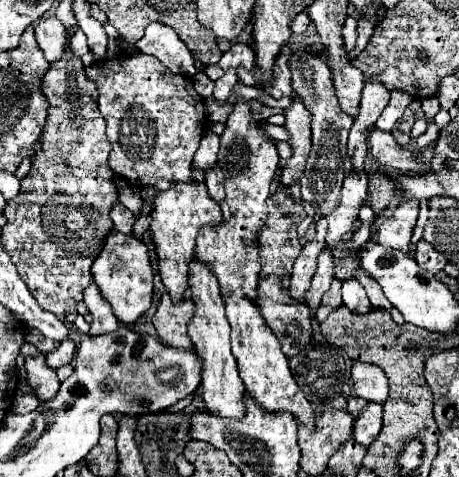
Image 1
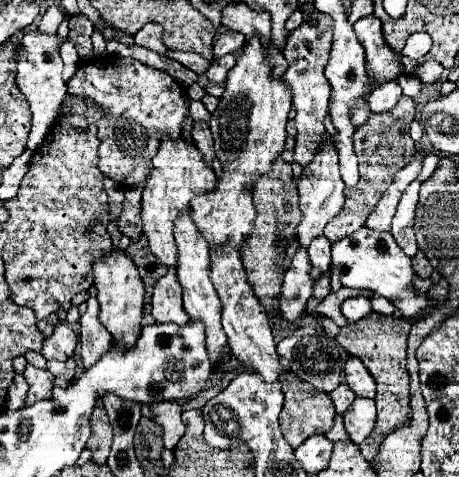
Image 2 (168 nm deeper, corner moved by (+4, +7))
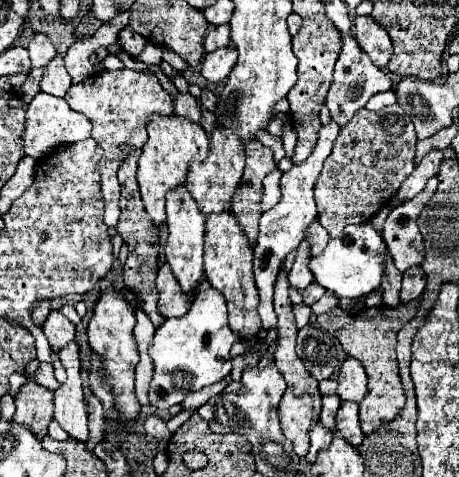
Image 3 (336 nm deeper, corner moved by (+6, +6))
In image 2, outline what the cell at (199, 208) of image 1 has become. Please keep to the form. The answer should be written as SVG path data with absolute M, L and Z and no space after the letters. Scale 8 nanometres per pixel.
M162 138L160 150L152 160L152 174L146 180L144 192L142 192L142 226L144 236L148 238L150 252L166 266L176 268L176 242L174 242L174 222L178 214L190 212L190 200L200 194L208 194L216 188L216 176L210 166L202 162L202 156L198 148L192 142L180 140L168 140Z

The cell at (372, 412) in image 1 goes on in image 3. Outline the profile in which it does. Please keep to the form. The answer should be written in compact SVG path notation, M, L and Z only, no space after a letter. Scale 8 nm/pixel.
M342 403L342 407L336 413L336 427L344 435L344 439L358 447L362 441L362 431L360 431L360 421L358 421L358 405L356 403Z

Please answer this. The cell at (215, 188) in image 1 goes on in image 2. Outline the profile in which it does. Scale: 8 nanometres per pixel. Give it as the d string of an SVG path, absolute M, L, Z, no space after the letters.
M194 122L194 130L192 130L192 136L194 136L194 144L196 148L202 152L202 160L210 166L216 158L214 154L214 140L212 140L212 134L210 134L210 128L206 122Z

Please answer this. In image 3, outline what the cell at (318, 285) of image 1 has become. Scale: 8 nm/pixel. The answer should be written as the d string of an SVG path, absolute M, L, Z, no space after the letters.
M314 221L314 223L306 229L304 239L310 243L310 253L312 253L312 255L320 255L320 253L324 251L324 247L326 247L326 243L328 243L330 237L328 237L326 229L324 229L318 221Z

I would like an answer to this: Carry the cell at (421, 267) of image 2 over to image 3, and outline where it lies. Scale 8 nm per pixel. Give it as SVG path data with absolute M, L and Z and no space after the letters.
M410 267L406 273L404 273L404 279L402 279L402 291L400 291L400 301L402 303L410 303L414 299L418 299L422 295L426 287L426 277L422 273L420 267Z

